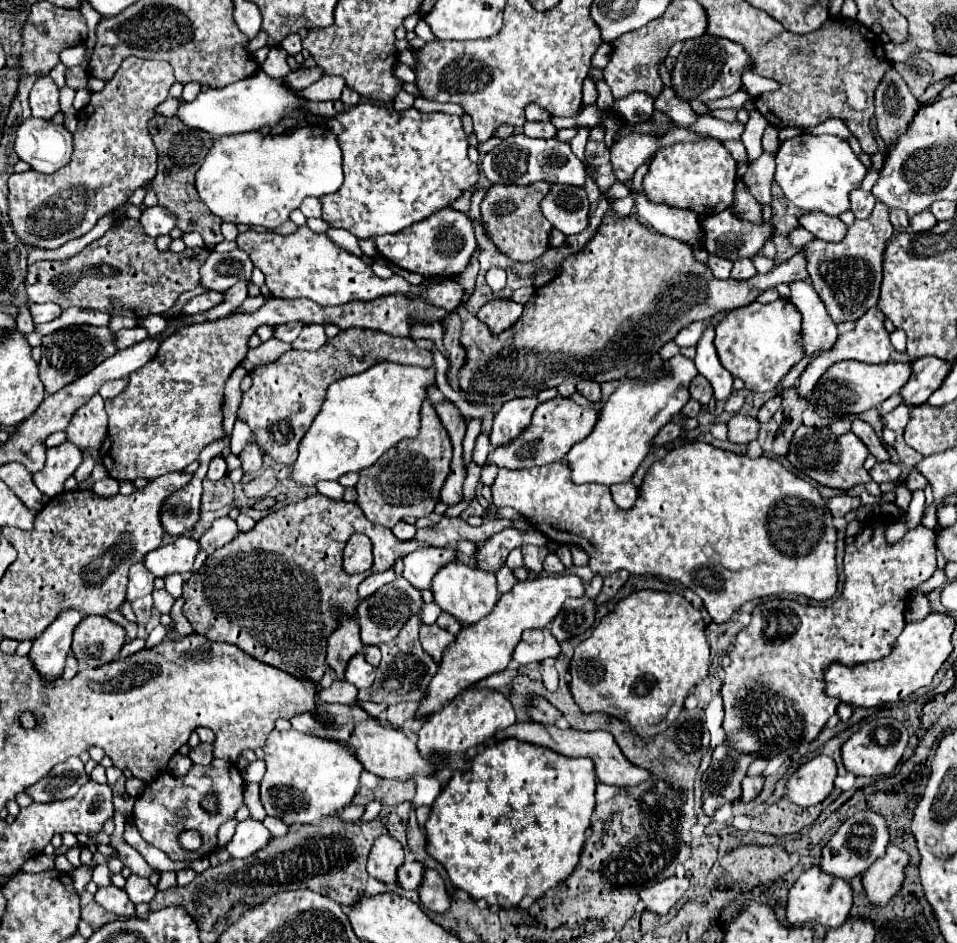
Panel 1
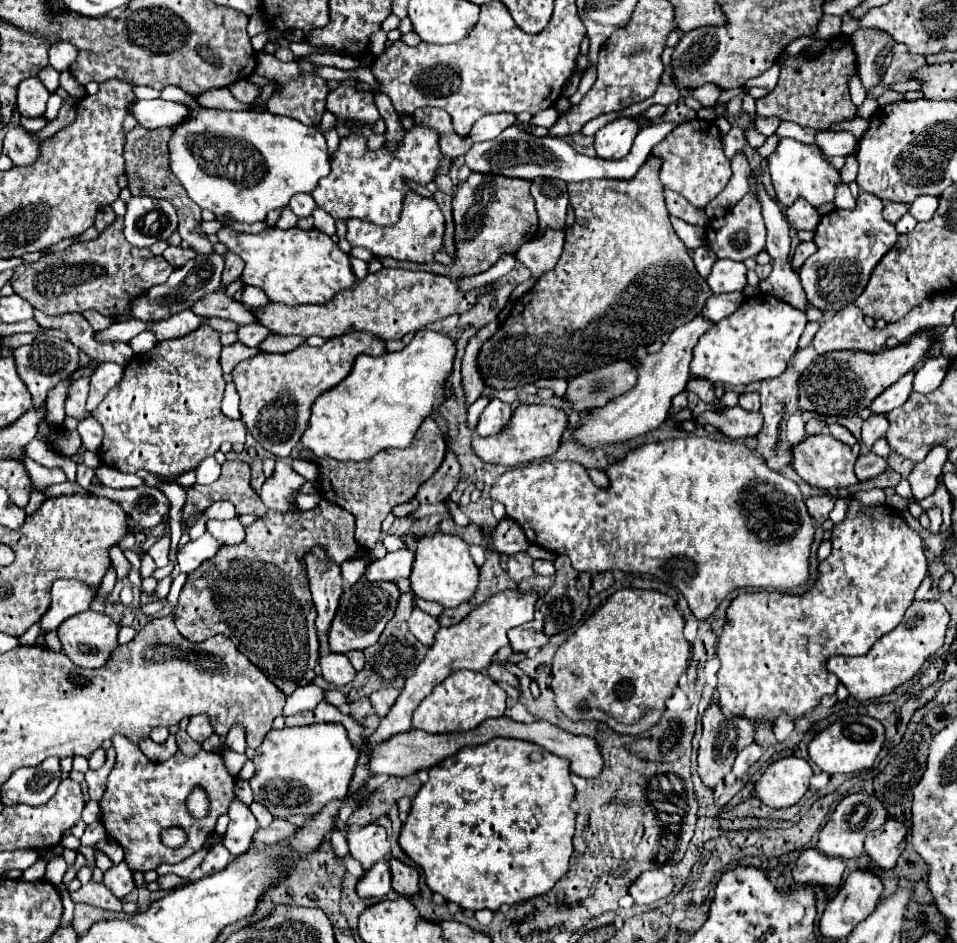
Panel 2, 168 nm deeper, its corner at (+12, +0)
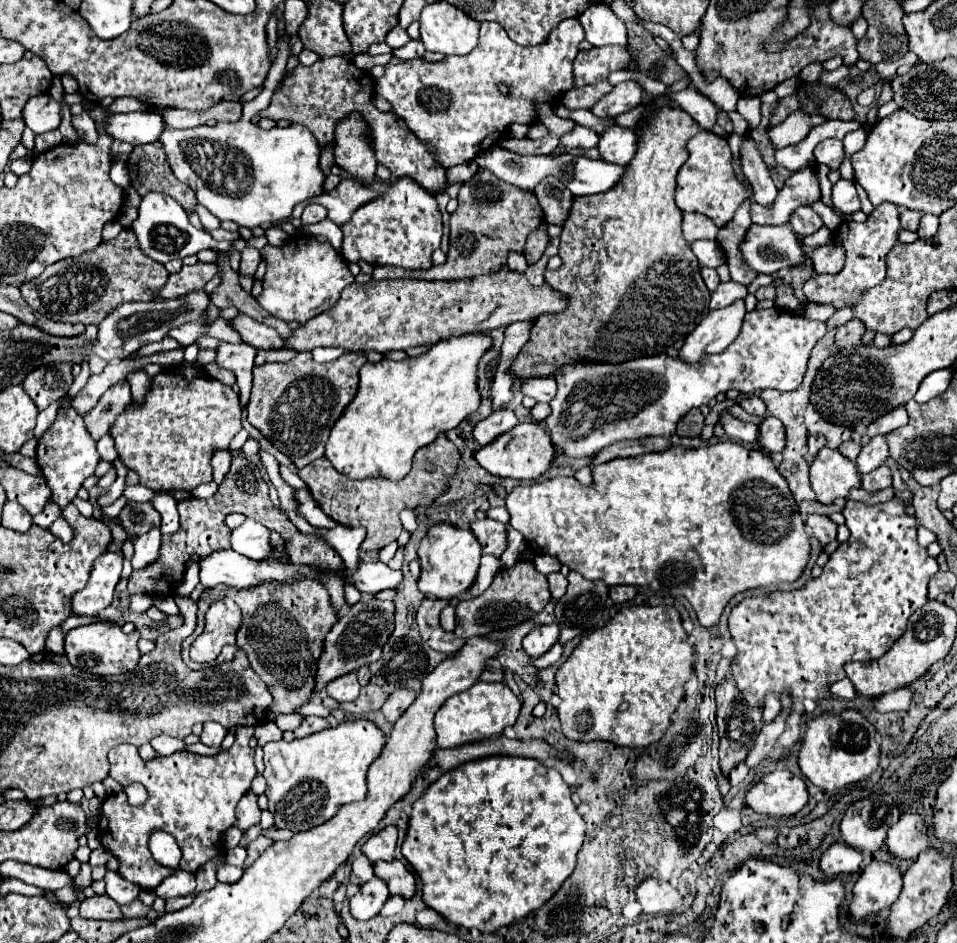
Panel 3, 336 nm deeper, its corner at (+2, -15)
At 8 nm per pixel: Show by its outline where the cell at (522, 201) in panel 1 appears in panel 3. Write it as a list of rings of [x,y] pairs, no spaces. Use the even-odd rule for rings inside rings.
[[[478,170],[476,176],[458,192],[458,208],[450,218],[450,252],[444,266],[432,266],[428,272],[406,272],[404,268],[376,266],[374,278],[416,278],[416,280],[466,280],[474,276],[492,276],[506,266],[508,252],[524,252],[528,234],[542,224],[542,208],[532,192],[512,188],[502,180],[496,180],[490,172]]]

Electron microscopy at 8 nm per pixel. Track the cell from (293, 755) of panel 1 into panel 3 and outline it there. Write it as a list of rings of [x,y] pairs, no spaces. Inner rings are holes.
[[[354,720],[354,722],[344,722],[334,728],[326,728],[324,732],[292,740],[292,742],[268,742],[264,746],[264,778],[268,782],[266,796],[268,796],[268,810],[272,812],[276,820],[276,828],[288,828],[292,832],[302,832],[310,830],[314,826],[324,824],[330,820],[340,806],[358,802],[366,796],[366,776],[370,764],[380,756],[380,750],[384,746],[384,734],[368,720]]]

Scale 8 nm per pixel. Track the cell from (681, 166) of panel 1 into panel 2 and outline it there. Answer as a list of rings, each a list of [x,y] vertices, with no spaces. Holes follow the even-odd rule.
[[[686,121],[680,123],[672,133],[668,133],[654,149],[658,157],[662,157],[660,181],[666,189],[672,189],[684,195],[694,207],[706,207],[728,183],[732,169],[730,159],[722,151],[722,135],[714,121]]]

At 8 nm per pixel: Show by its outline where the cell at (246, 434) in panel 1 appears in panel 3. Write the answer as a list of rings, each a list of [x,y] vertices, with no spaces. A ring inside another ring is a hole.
[[[222,342],[218,348],[218,366],[230,368],[236,374],[236,382],[240,386],[240,406],[248,406],[250,398],[250,386],[252,386],[252,366],[258,350],[252,348],[250,344],[226,344]]]

